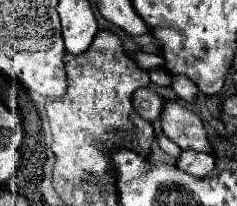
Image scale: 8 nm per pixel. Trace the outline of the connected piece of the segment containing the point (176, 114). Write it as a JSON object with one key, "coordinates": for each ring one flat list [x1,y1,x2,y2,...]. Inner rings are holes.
{"coordinates":[[167,101,163,105,161,129,181,149,209,153,209,143,205,139,203,123,199,121,199,117,193,111,183,107,179,101]]}

